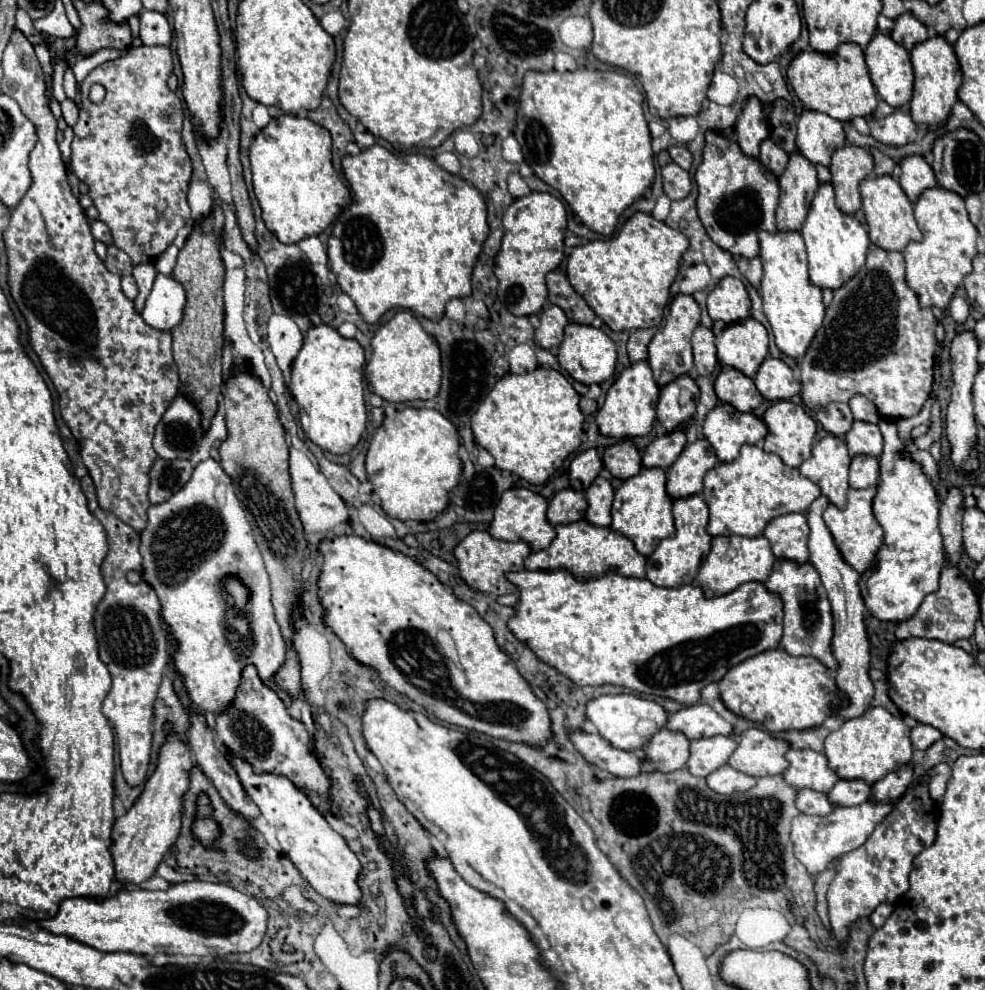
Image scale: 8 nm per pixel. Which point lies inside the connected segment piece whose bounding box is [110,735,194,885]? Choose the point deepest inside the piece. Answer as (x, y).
(139, 840)

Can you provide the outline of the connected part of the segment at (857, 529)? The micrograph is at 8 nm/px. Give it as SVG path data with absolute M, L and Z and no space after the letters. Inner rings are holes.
M876 487L870 489L850 489L848 491L848 505L844 509L838 509L836 505L828 505L824 511L824 523L828 525L842 557L850 567L854 567L858 573L866 571L882 545L882 527L872 515L872 499L876 495Z

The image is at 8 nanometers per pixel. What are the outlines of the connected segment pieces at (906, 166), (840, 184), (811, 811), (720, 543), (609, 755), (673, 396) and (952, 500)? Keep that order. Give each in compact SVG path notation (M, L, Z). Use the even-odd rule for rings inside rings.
M918 155L904 157L900 161L900 169L902 169L900 185L910 201L916 201L924 189L936 185L936 177L934 177L932 167Z
M844 145L834 151L832 163L832 185L836 191L836 205L844 213L856 213L862 205L858 185L862 179L874 175L872 155L856 145Z
M800 789L796 797L796 807L806 815L820 815L820 817L836 809L836 805L830 805L826 793L818 793L814 789Z
M720 535L720 537L712 539L710 555L702 563L696 581L708 597L712 597L712 593L726 595L746 581L766 581L772 571L774 561L776 561L776 557L770 549L770 543L762 535L760 537L740 537L740 535L724 537L724 535Z
M576 731L570 735L574 747L598 769L616 777L636 777L642 773L642 757L632 751L622 751L610 745L600 735Z
M680 375L674 381L670 381L668 385L664 385L660 389L660 399L656 405L656 415L658 421L668 429L674 431L682 421L688 421L694 411L696 411L696 401L698 401L698 385L690 375ZM680 389L688 389L692 393L692 401L686 405L680 405L678 395Z
M952 487L948 497L940 505L940 533L944 537L944 549L948 561L958 565L962 553L962 515L964 515L964 495L960 487Z

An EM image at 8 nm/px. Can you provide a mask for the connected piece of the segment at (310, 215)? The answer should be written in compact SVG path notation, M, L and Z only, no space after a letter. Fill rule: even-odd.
M282 113L280 117L270 119L270 123L264 129L260 129L260 133L254 137L250 145L254 193L262 207L262 219L266 227L282 243L298 243L304 237L322 233L334 221L334 217L350 203L350 191L332 167L330 149L332 149L332 137L328 129L310 119L300 119L290 113Z

